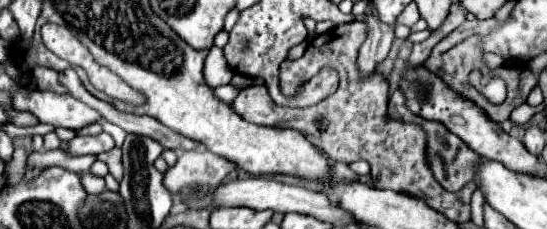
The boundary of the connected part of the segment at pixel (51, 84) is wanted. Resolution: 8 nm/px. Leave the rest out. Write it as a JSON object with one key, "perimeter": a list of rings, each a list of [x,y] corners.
{"perimeter":[[[35,67],[33,69],[33,77],[37,79],[37,87],[39,89],[53,89],[53,91],[61,91],[61,93],[67,93],[67,89],[63,85],[59,85],[57,81],[57,73],[47,69],[47,67]]]}

